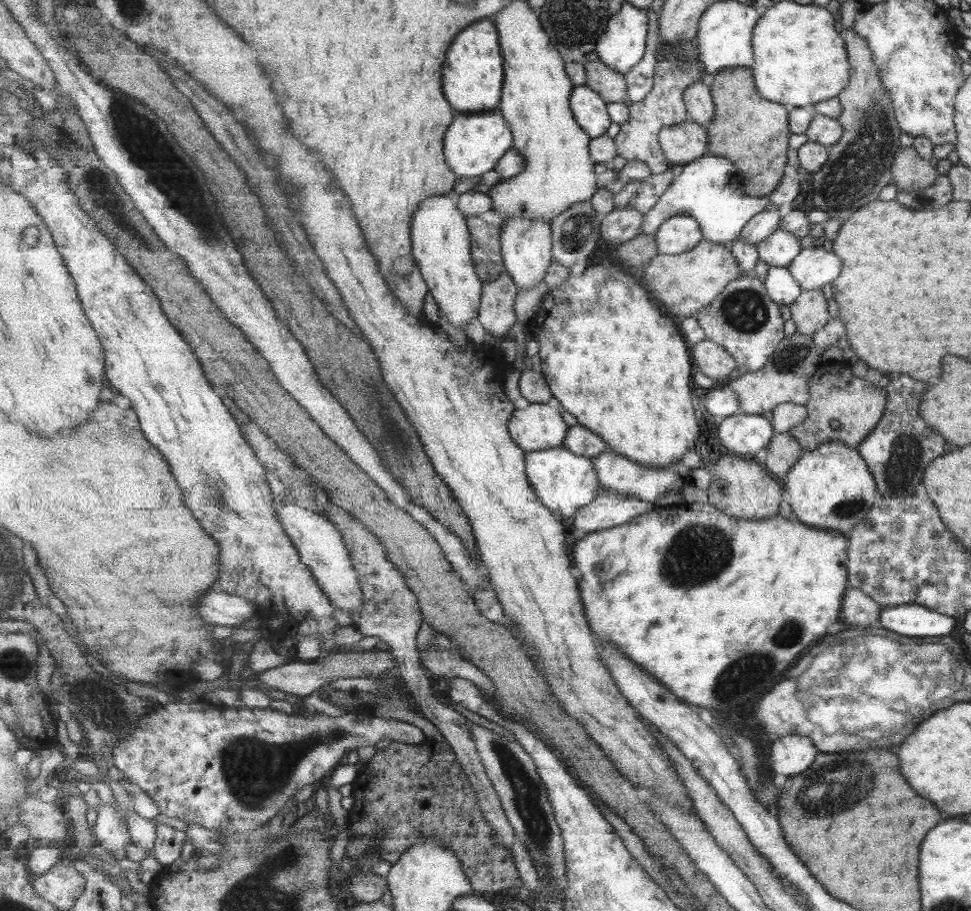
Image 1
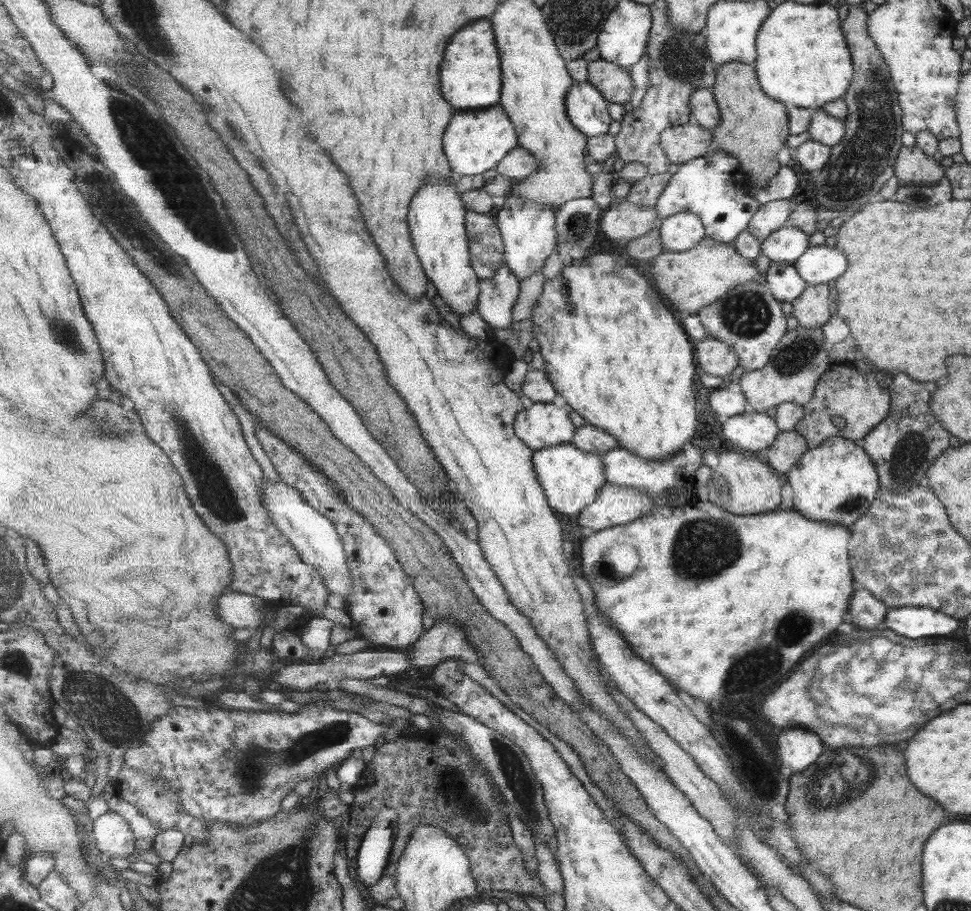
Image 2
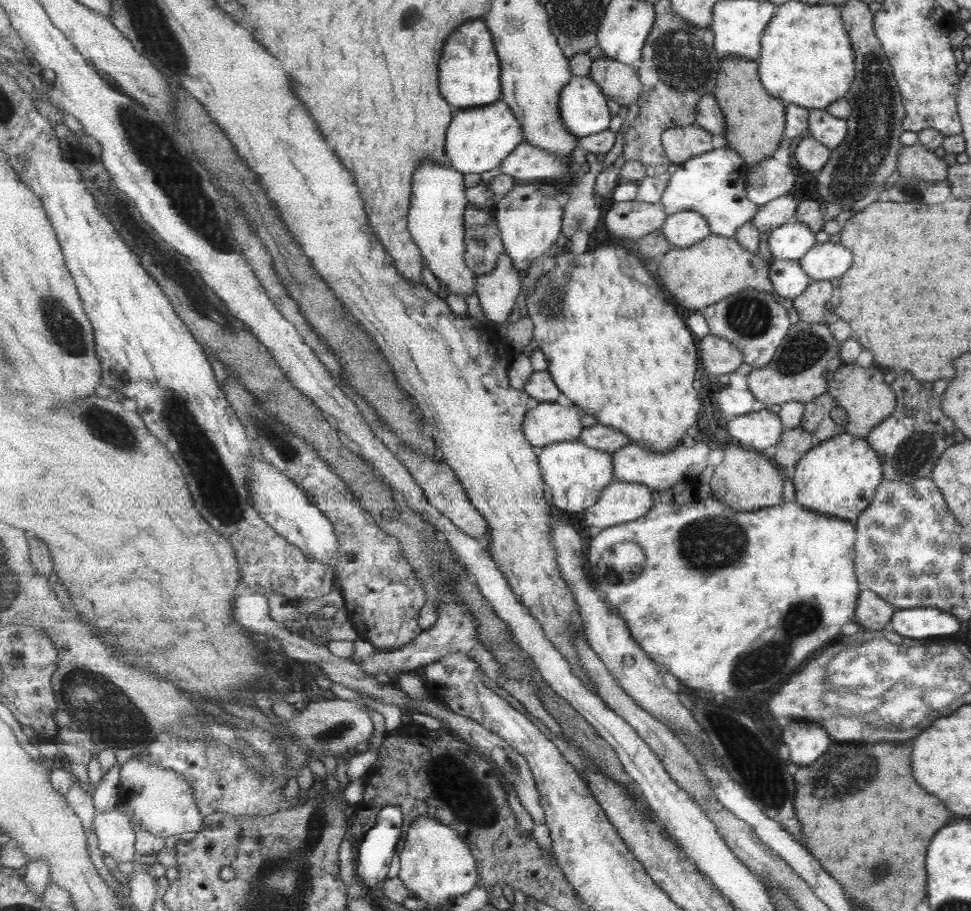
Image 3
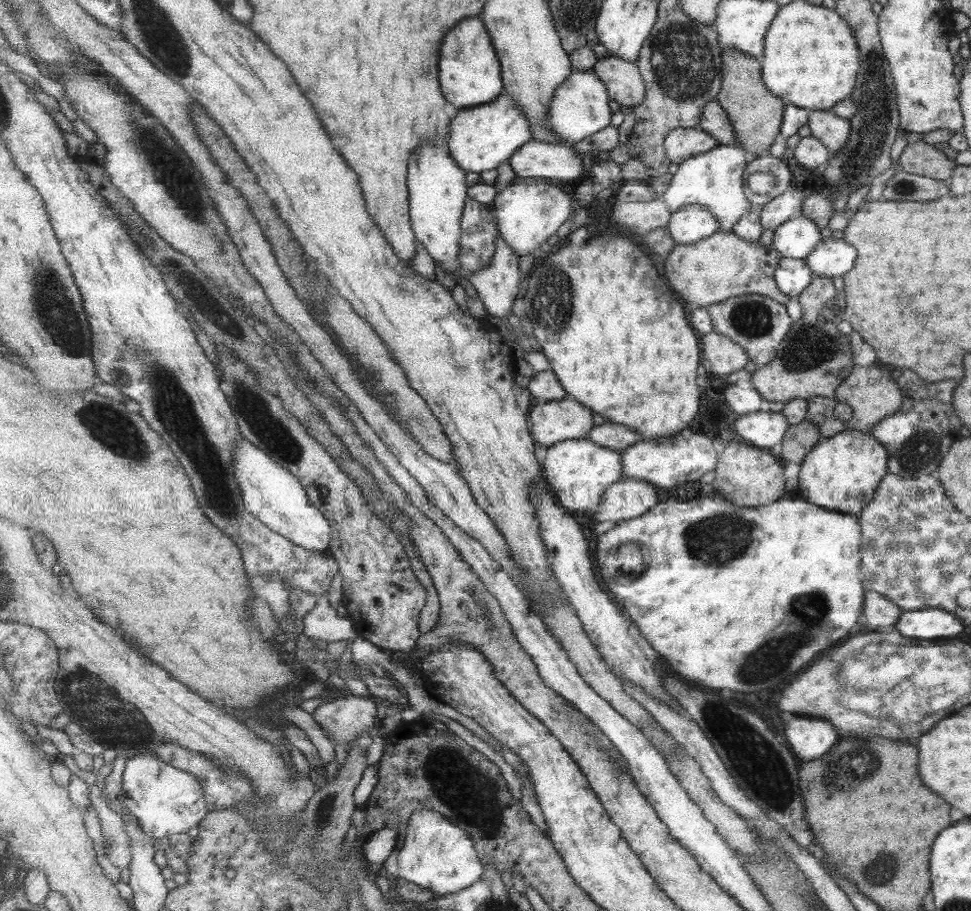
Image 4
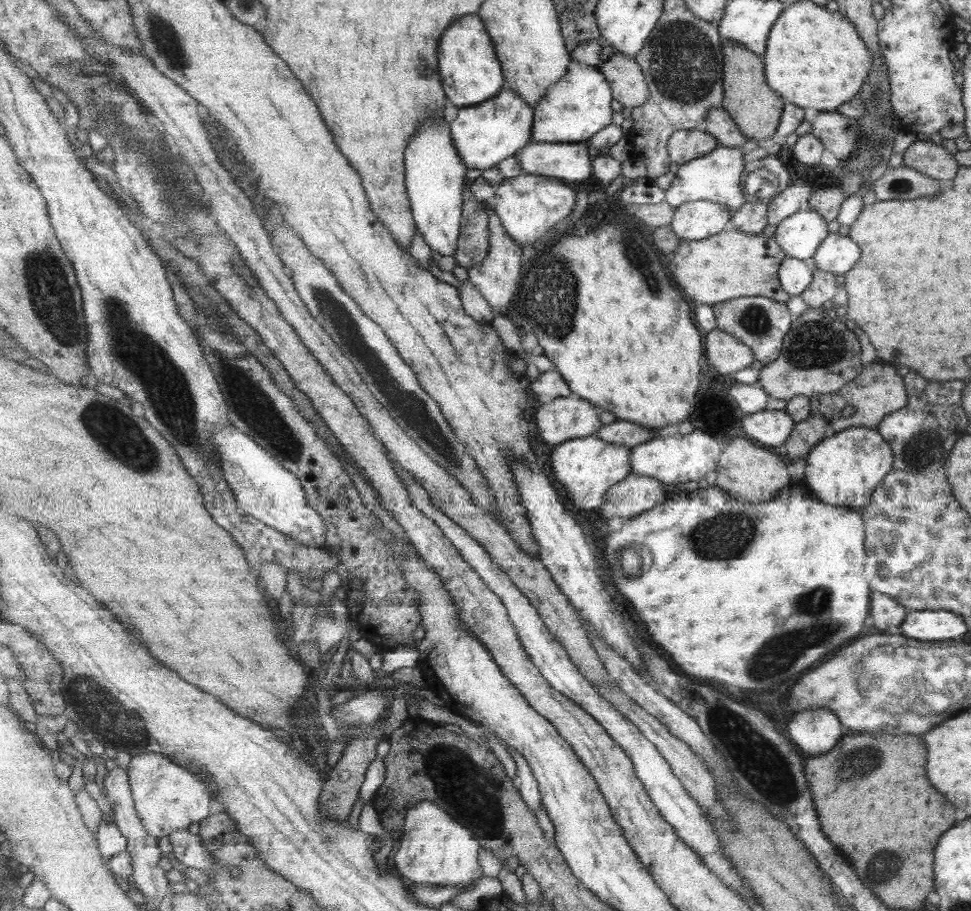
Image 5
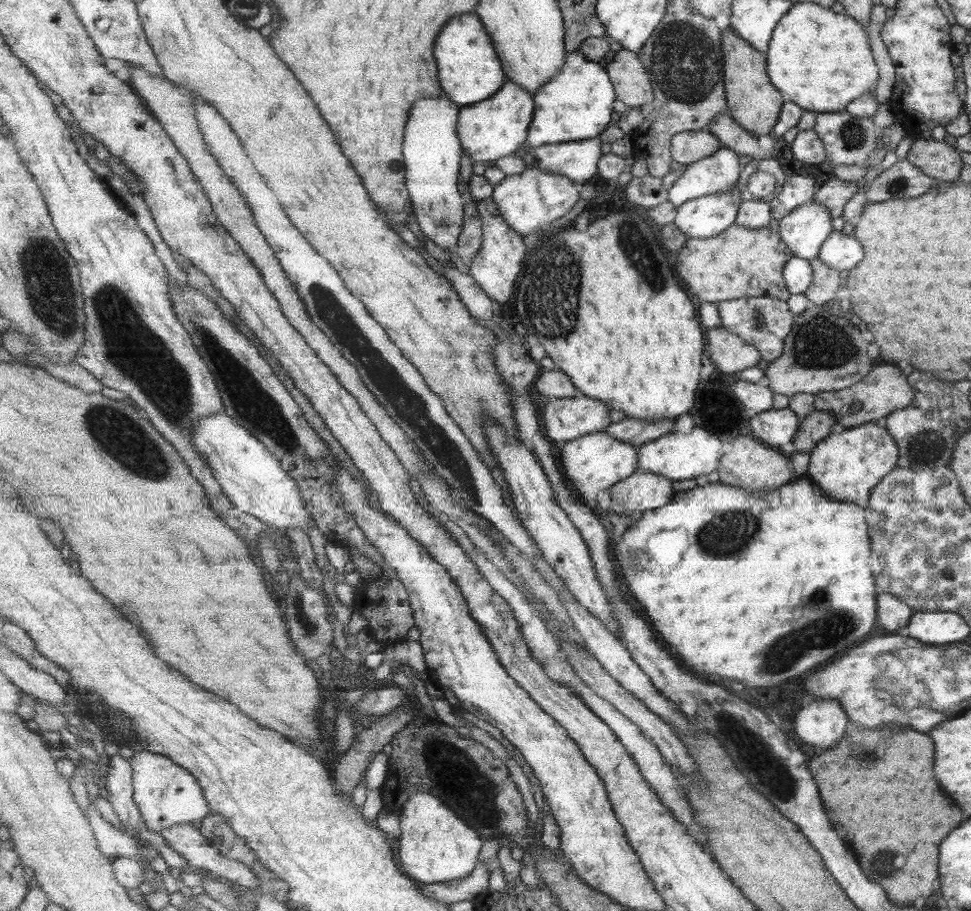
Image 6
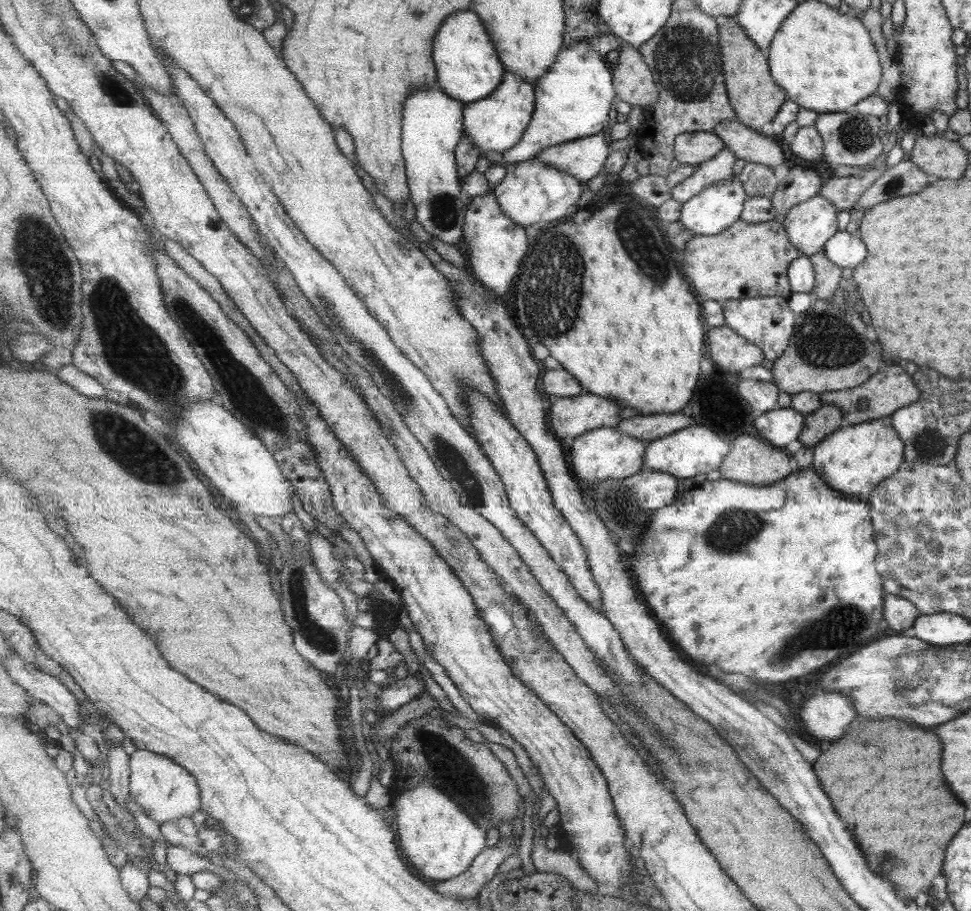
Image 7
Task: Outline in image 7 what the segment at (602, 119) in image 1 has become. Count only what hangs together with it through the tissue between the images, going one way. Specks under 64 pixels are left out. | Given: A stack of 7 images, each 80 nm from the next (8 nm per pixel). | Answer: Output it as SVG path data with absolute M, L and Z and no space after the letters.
M582 38L559 53L557 62L536 84L536 109L522 141L515 149L506 151L508 166L533 159L551 147L579 141L602 133L609 120L609 112L618 100L612 65L593 50L589 38Z

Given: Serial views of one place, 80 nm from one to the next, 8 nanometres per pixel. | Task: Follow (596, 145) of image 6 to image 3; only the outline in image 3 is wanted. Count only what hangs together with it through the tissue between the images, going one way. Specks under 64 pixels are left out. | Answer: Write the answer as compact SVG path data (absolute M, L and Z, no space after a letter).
M525 141L500 167L503 173L513 176L517 183L525 184L566 175L570 173L570 165L568 160L549 154L543 148Z

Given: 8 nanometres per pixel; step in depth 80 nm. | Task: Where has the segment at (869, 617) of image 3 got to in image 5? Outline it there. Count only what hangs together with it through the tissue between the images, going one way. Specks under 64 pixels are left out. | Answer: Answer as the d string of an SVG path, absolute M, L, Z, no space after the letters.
M870 592L870 624L877 630L887 630L889 626L899 627L907 614L905 608L890 596L880 592Z

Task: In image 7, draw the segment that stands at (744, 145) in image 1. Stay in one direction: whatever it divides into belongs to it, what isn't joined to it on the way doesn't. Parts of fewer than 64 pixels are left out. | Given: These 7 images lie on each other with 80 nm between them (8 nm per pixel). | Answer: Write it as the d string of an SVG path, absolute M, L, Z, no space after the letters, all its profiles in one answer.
M725 17L721 19L720 23L724 74L731 106L736 110L739 121L745 126L761 132L767 123L774 120L774 116L785 100L785 91L772 77L769 56L747 36L741 23L735 17Z

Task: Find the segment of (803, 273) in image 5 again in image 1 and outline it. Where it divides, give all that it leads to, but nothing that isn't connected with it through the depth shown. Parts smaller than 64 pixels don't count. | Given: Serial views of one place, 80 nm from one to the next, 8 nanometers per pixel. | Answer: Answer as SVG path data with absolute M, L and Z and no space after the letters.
M771 266L765 278L766 287L771 302L779 306L789 306L801 294L800 286L789 274L787 267L775 268Z

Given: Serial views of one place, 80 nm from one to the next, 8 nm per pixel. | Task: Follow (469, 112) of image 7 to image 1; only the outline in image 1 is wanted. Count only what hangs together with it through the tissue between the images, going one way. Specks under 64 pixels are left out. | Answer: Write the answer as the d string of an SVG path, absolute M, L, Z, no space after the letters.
M502 110L486 111L481 114L459 114L454 118L453 124L446 132L444 151L446 161L459 178L475 178L483 176L491 170L495 171L499 160L514 147L514 133L510 123L503 116Z

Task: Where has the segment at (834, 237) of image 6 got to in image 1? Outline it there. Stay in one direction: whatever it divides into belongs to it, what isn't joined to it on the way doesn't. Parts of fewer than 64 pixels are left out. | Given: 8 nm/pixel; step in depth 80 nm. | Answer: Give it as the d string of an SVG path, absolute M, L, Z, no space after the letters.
M818 244L801 249L786 267L803 292L821 289L834 281L842 270L842 263L833 251L825 251Z

